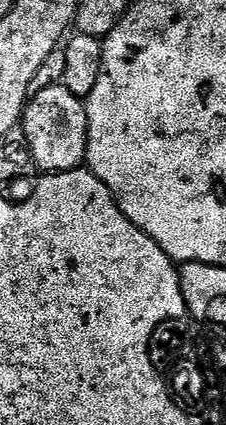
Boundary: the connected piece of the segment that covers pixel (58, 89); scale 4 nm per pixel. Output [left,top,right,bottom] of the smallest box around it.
[22,84,88,172]

